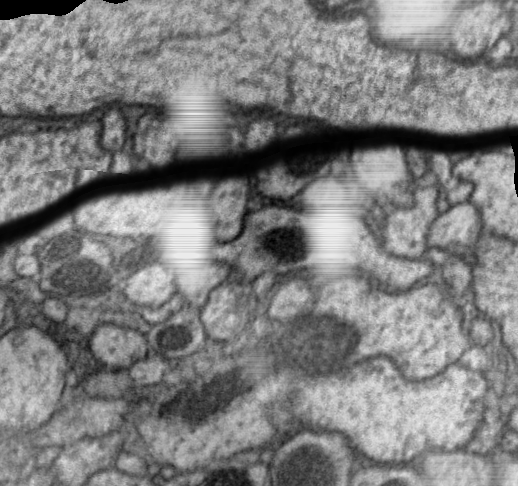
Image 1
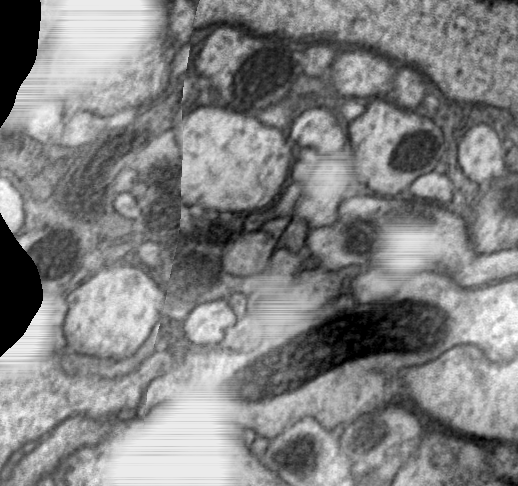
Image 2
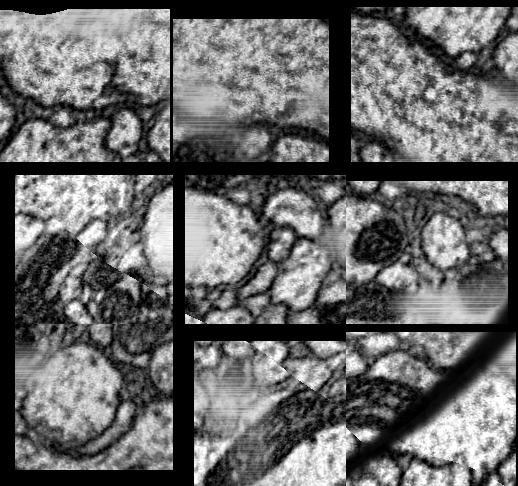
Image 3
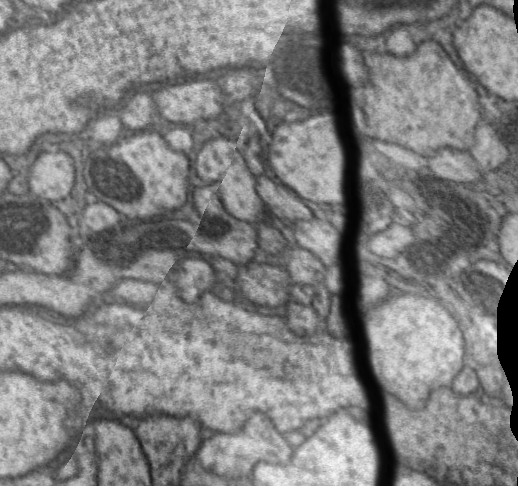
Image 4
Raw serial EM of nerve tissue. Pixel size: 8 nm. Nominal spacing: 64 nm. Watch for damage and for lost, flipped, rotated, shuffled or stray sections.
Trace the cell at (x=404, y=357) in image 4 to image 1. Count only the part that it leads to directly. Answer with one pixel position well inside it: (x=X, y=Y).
(x=20, y=381)

